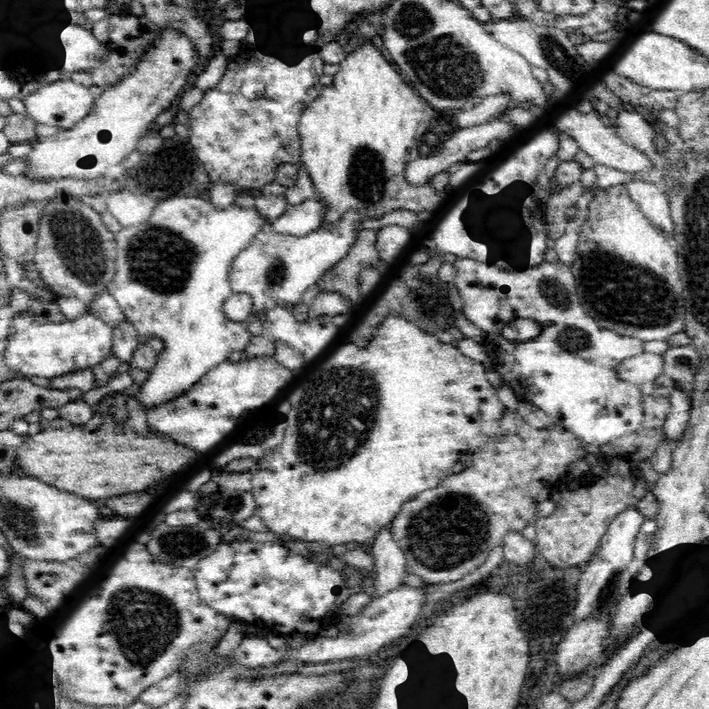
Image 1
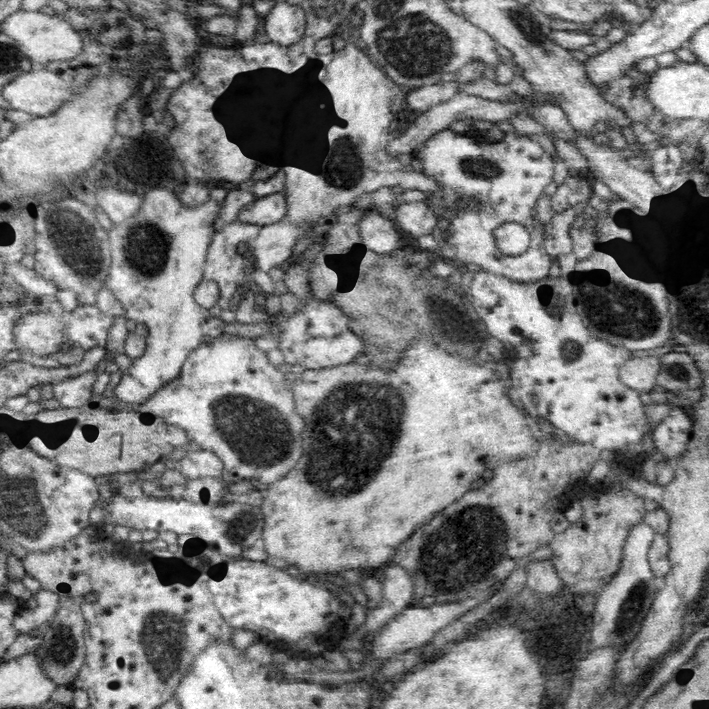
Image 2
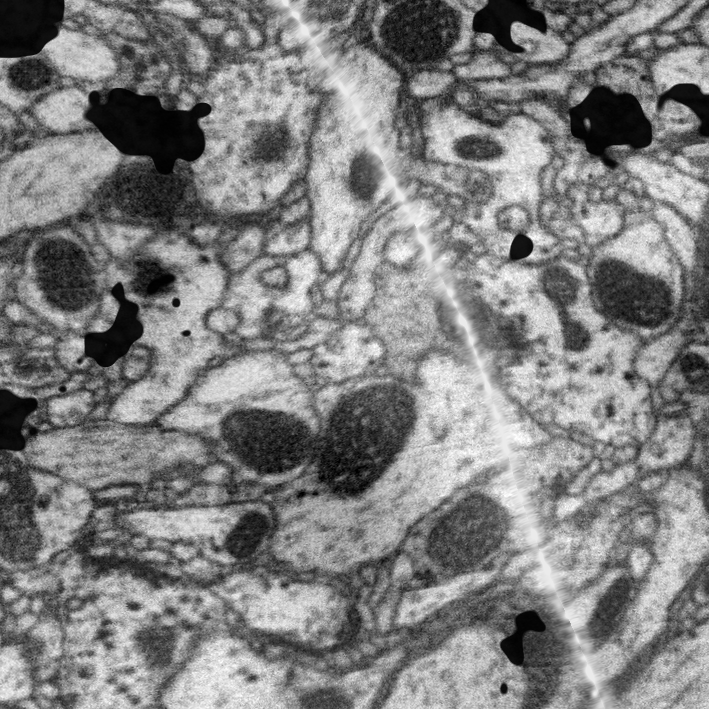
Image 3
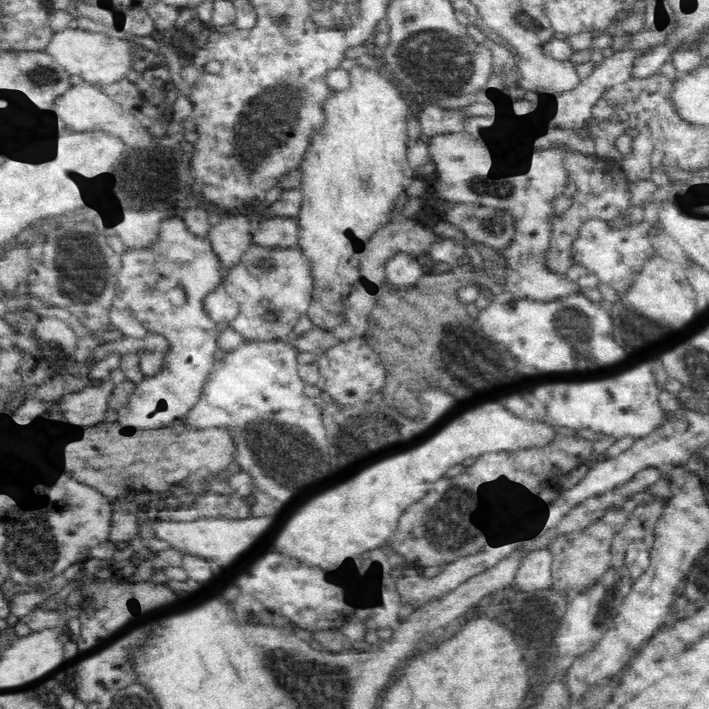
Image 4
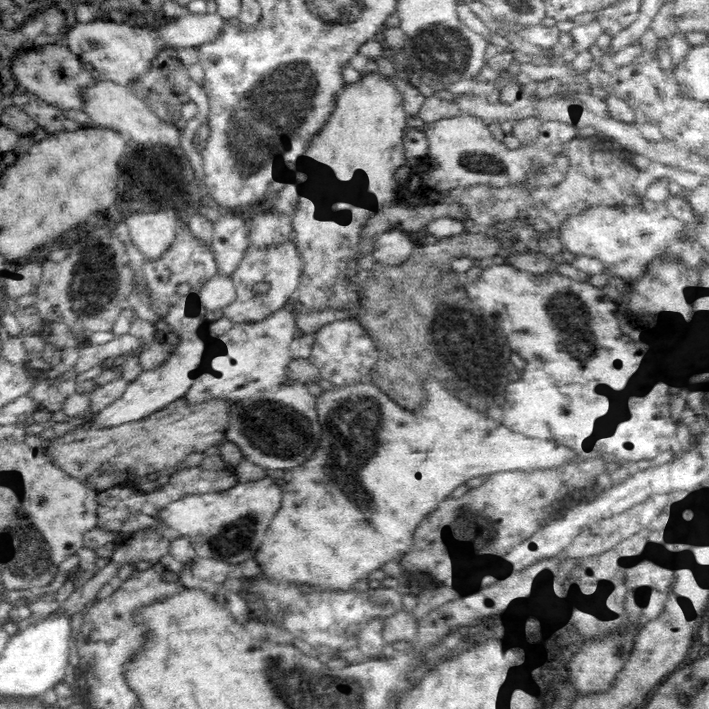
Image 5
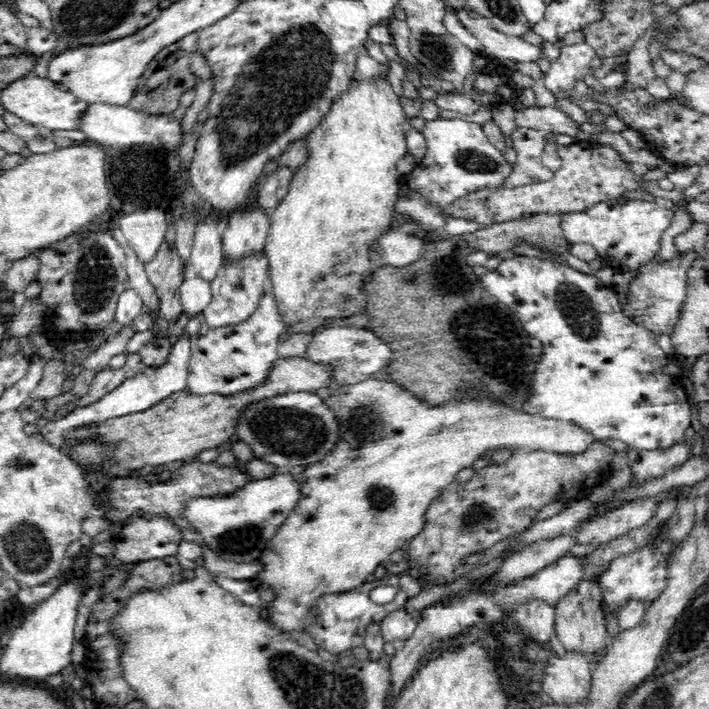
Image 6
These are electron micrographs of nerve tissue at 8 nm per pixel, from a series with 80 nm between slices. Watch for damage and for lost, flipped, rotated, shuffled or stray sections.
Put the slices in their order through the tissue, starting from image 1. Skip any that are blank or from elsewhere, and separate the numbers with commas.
1, 2, 3, 4, 5, 6

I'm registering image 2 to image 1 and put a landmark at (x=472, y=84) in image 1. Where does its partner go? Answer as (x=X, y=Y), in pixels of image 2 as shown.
(x=438, y=60)

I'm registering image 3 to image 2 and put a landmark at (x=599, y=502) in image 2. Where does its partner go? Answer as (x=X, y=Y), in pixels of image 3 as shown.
(x=590, y=496)

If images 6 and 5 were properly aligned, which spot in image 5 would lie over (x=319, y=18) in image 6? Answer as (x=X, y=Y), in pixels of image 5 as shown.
(x=310, y=49)

